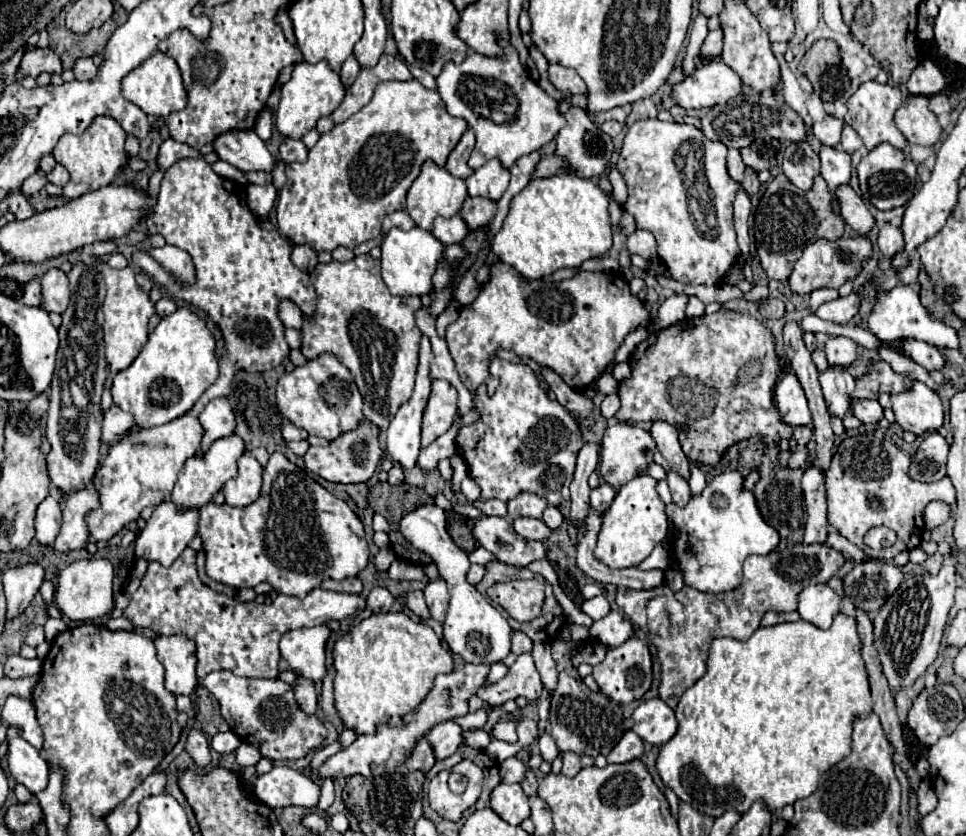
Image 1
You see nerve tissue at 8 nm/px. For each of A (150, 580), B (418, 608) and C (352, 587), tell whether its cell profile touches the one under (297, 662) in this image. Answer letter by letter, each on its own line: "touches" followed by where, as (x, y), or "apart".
A: touches (293, 629)
B: apart
C: apart

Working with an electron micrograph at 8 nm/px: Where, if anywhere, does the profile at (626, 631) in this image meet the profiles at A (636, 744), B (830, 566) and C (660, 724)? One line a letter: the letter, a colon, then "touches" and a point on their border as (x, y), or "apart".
A: apart
B: touches (628, 618)
C: apart

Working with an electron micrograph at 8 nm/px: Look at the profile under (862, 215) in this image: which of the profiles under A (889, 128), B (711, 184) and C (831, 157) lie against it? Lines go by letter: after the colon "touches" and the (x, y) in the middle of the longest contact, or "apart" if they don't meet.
A: apart
B: apart
C: touches (840, 185)

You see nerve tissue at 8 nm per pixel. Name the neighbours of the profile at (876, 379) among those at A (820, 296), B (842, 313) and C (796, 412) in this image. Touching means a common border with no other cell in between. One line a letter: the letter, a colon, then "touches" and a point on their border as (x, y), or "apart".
A: apart
B: apart
C: apart

